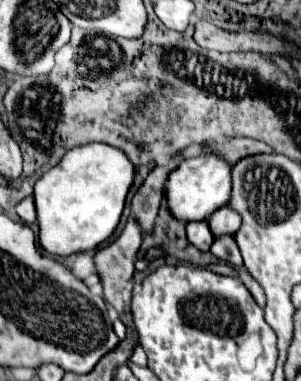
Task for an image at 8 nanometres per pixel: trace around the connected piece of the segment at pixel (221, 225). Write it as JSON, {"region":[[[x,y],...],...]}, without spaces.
{"region":[[[221,206],[219,210],[215,210],[215,214],[209,216],[209,224],[215,236],[235,234],[241,226],[241,218],[235,210],[231,210],[231,206]]]}

